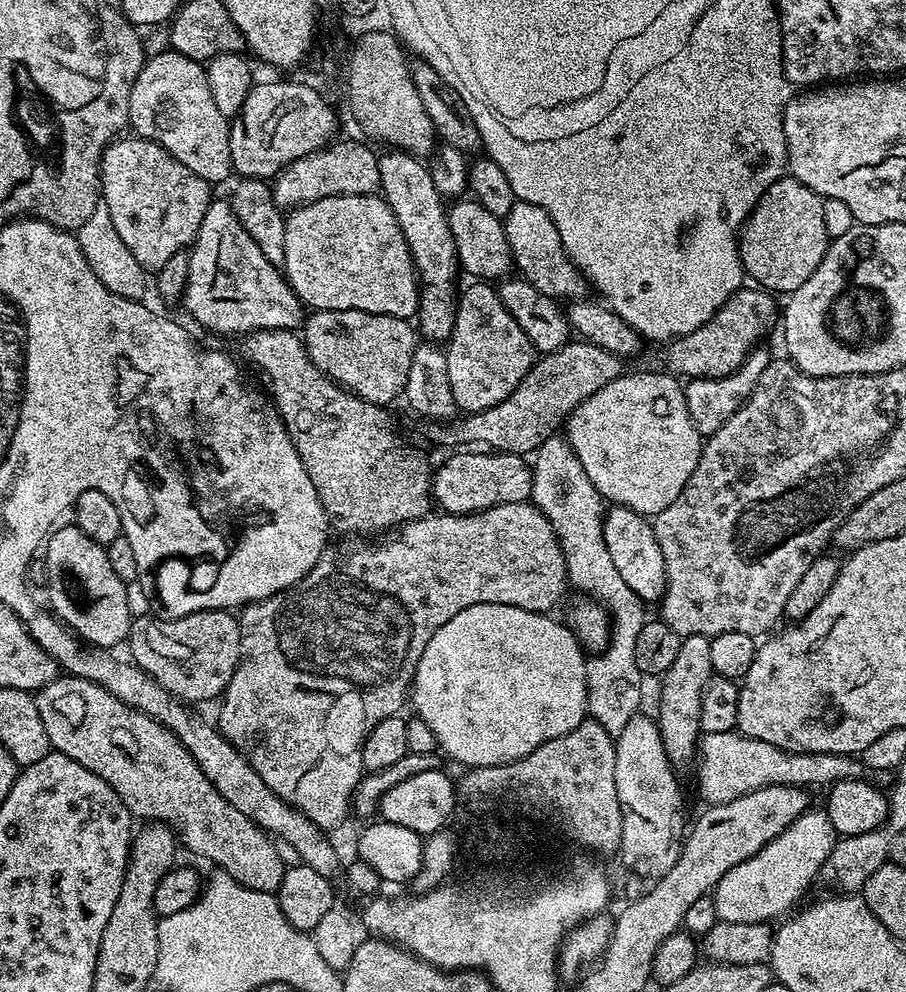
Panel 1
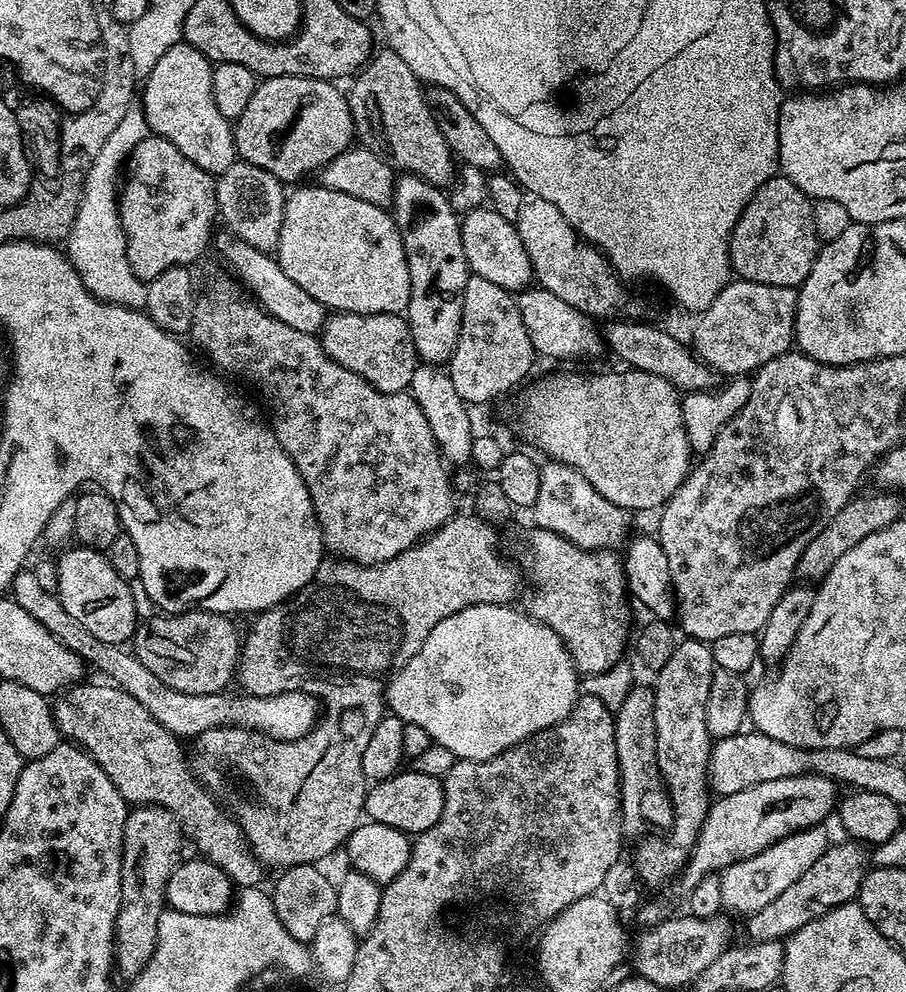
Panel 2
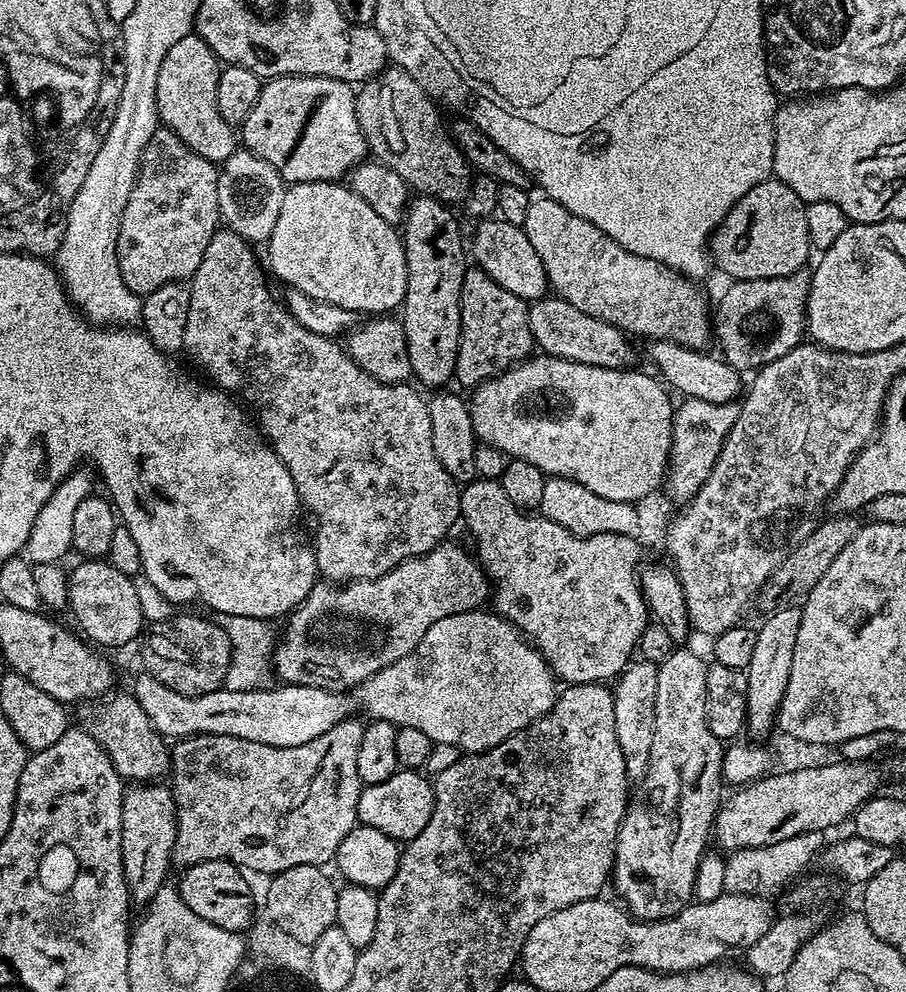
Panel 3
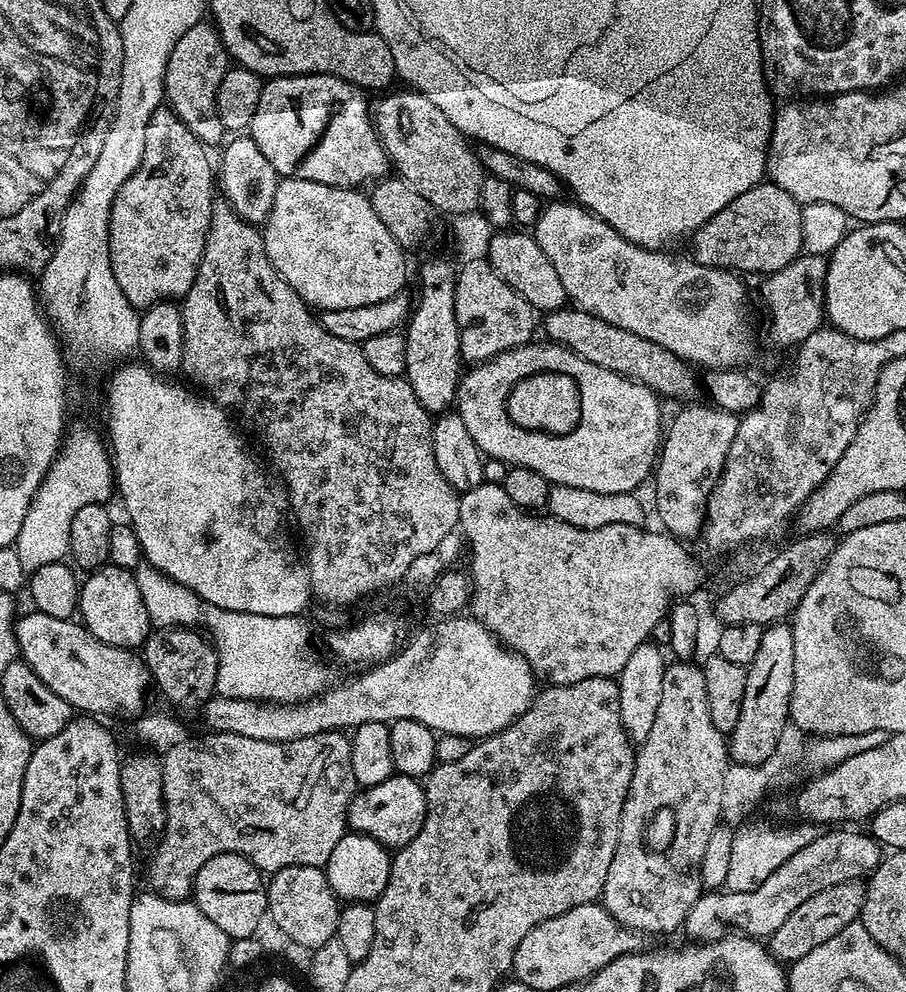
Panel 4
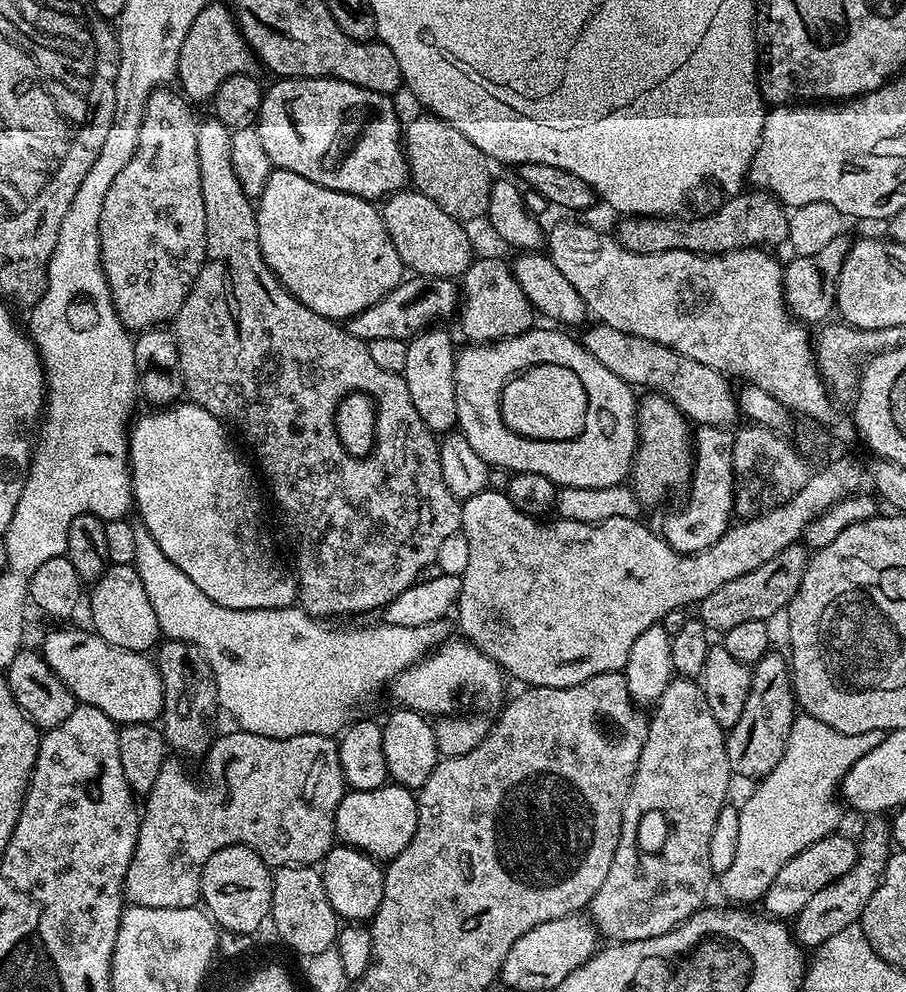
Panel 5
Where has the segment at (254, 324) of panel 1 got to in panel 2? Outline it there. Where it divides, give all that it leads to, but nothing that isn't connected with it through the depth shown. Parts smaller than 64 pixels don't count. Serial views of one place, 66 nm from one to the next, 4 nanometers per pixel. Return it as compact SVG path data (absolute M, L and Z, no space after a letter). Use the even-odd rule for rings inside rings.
M227 239L221 242L220 252L228 259L229 266L237 272L235 275L239 283L251 293L256 303L268 315L278 318L278 322L284 322L294 330L302 330L302 334L316 336L323 329L326 319L324 304L316 298L310 298L310 294L306 294L306 290L302 290L302 286L298 286L298 282L294 282L294 278L290 278L286 270L282 270L280 261L269 253L259 252L242 240Z

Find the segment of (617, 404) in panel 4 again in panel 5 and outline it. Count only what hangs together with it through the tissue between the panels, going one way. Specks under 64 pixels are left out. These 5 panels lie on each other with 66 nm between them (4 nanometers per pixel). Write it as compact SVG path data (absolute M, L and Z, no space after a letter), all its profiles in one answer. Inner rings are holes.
M540 326L532 327L528 332L523 332L517 336L511 336L505 340L493 340L491 344L474 344L469 343L468 348L461 347L456 353L456 369L454 370L454 382L456 383L456 397L458 398L458 418L456 423L458 431L464 435L466 442L470 442L470 446L474 446L478 458L482 458L493 469L505 468L505 473L515 474L518 472L529 472L530 474L542 474L542 478L550 478L561 489L570 487L612 487L615 484L623 485L629 479L632 471L632 459L636 456L636 406L638 403L637 393L634 391L633 385L626 383L622 378L618 378L618 374L610 374L610 370L606 370L606 366L602 366L602 362L598 362L598 358L594 358L594 354L590 354L584 349L583 343L579 339L576 340L572 336L567 336L567 331L552 328L540 328ZM534 366L566 366L566 370L570 370L576 375L578 387L584 393L586 398L586 406L588 409L586 414L586 426L580 430L579 437L574 440L539 440L538 438L526 438L522 434L514 434L514 430L510 430L510 426L506 426L506 422L500 420L500 399L502 398L502 390L506 386L506 382L510 382L512 377L525 372L527 368Z

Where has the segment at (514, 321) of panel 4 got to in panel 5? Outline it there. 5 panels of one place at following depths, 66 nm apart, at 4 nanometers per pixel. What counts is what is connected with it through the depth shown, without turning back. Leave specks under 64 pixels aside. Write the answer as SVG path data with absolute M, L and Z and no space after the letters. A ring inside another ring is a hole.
M476 258L462 277L462 303L458 309L458 321L464 331L465 341L474 344L491 344L493 340L505 340L528 332L534 327L534 309L522 290L507 259Z

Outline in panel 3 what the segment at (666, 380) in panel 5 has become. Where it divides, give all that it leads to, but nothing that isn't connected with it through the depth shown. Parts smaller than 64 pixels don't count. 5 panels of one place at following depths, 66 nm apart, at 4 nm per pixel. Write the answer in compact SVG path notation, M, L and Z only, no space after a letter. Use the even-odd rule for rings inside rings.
M549 294L543 300L534 300L528 304L528 321L532 343L545 356L566 358L586 366L602 366L628 370L633 367L636 352L632 349L633 341L618 326L594 318L594 314L582 314L570 302L561 300L555 294Z

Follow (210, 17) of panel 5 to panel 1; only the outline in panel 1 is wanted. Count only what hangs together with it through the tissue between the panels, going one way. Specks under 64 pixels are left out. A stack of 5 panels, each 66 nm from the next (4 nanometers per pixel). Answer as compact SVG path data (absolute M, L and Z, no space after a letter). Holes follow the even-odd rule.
M171 50L157 56L149 55L130 90L128 123L139 139L152 140L162 146L207 184L219 186L227 176L233 175L228 133L230 120L218 114L218 106L214 106L208 73L201 61Z

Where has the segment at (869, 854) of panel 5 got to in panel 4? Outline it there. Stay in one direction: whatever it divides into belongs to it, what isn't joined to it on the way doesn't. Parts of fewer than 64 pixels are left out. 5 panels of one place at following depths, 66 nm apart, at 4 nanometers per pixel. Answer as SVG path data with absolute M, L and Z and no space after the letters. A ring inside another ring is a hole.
M851 880L838 882L838 886L830 886L826 890L818 890L814 898L806 898L806 902L797 906L790 913L790 918L786 918L786 922L782 922L782 926L778 926L778 930L774 930L770 938L770 948L776 959L791 962L798 958L806 958L810 950L822 946L822 942L827 942L829 938L834 938L834 934L846 930L846 926L857 923L867 893L864 880Z

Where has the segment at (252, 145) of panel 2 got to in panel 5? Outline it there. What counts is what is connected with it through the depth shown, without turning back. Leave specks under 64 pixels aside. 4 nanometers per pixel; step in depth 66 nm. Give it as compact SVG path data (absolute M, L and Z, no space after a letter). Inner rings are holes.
M326 76L280 78L272 83L276 84L267 85L254 127L273 169L290 170L331 192L354 194L373 202L383 201L409 183L402 120L396 117L396 108L389 97Z

